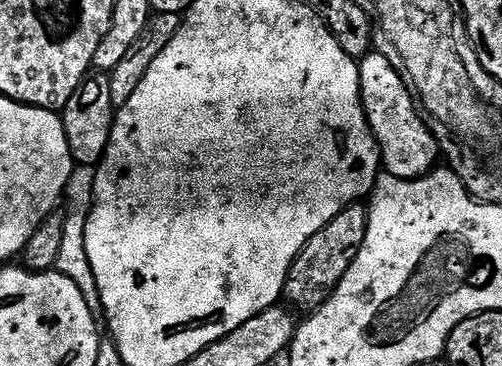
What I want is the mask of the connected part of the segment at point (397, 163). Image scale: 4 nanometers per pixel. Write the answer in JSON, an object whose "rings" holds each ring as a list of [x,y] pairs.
{"rings":[[[368,52],[367,56],[358,62],[363,110],[379,145],[381,165],[386,176],[396,177],[402,181],[415,181],[419,177],[427,176],[436,168],[435,156],[438,158],[441,150],[434,132],[421,116],[416,98],[404,74],[397,68],[396,62],[390,56],[387,58],[385,54],[375,52]]]}

